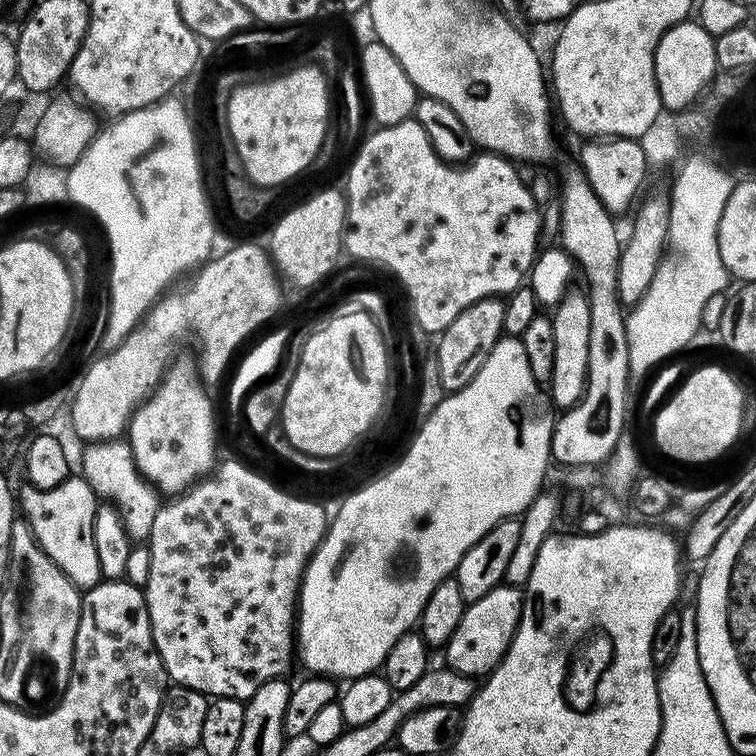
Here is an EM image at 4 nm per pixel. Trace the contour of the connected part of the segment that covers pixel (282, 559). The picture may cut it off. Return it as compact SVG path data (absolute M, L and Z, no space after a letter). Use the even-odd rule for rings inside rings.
M228 464L223 471L213 471L197 480L187 492L169 500L172 500L169 504L164 502L159 505L154 515L154 526L150 526L148 531L146 544L151 549L149 580L143 587L154 642L164 663L167 679L173 685L193 688L194 691L203 692L209 698L225 696L247 702L258 690L258 686L262 686L267 680L283 677L292 660L294 664L294 621L298 616L298 597L304 579L304 569L308 567L309 559L324 539L329 524L324 521L320 508L303 501L302 498L295 500L281 495L275 488L265 484L264 480L257 479L236 464Z

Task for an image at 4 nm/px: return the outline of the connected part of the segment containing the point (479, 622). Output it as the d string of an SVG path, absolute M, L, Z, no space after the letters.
M505 582L500 587L490 590L486 598L478 598L478 602L467 605L454 634L446 645L447 667L462 673L463 676L487 677L501 658L508 653L512 636L516 632L516 627L520 625L524 597L525 593L519 587Z

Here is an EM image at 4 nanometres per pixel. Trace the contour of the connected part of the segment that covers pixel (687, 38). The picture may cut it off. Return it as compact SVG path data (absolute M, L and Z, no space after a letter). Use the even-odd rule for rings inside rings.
M699 22L676 24L658 42L654 74L660 91L660 102L665 109L684 110L696 104L717 72L715 39Z

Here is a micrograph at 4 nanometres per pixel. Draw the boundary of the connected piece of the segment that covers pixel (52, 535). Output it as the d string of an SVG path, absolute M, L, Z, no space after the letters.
M82 476L69 477L67 482L51 491L35 491L35 496L25 498L22 506L26 510L26 522L39 540L48 557L70 578L70 582L81 590L101 583L98 550L95 549L95 516L99 506L96 493Z

